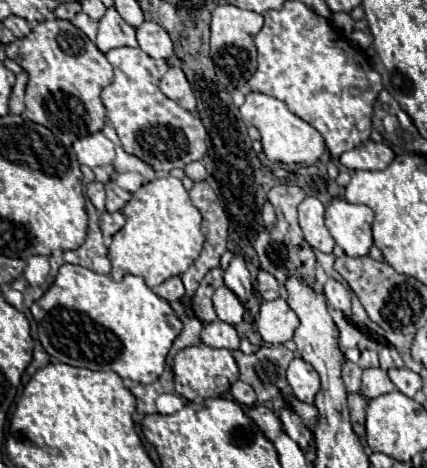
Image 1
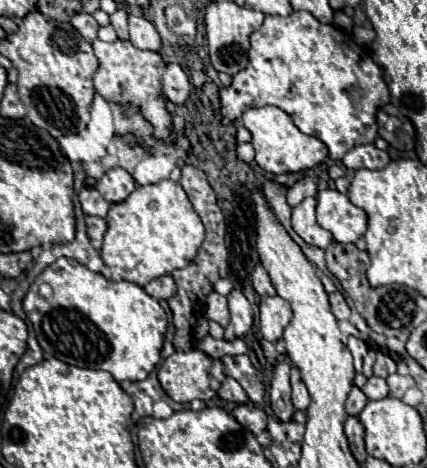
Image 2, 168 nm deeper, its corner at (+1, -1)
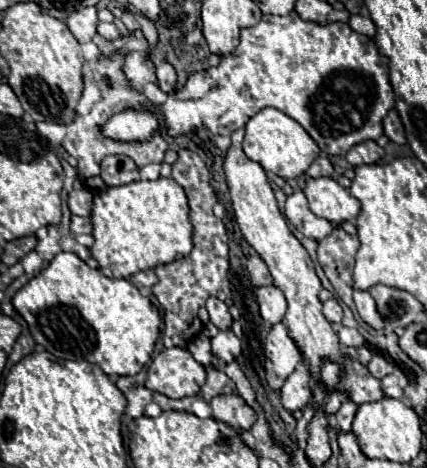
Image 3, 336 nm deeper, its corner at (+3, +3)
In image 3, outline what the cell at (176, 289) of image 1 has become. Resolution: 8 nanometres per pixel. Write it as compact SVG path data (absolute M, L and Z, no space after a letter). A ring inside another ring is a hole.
M147 269L147 271L139 271L137 275L131 275L129 281L139 289L149 289L149 287L153 287L157 283L157 277L155 277L153 269Z

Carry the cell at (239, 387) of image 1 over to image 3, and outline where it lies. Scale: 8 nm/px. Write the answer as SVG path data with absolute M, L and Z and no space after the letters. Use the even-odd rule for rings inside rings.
M207 369L207 381L201 387L201 397L205 401L211 401L217 395L231 395L231 393L235 393L233 381L223 371Z

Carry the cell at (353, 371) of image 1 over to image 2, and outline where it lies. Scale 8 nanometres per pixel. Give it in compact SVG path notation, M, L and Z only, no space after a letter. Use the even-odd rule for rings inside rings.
M353 385L351 391L349 391L349 397L347 397L347 403L345 403L347 413L349 413L349 415L359 415L359 413L363 411L365 403L367 403L365 393L363 393L357 385Z

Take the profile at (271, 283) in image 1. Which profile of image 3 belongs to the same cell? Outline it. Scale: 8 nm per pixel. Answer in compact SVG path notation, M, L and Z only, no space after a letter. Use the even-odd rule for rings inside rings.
M251 255L249 261L247 261L247 271L249 271L249 277L251 277L251 283L255 287L263 287L263 285L271 285L273 283L273 277L265 265L265 261L259 257L259 255Z

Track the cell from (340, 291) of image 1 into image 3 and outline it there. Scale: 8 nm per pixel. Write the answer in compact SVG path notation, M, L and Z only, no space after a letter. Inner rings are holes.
M329 299L323 303L323 315L329 323L341 323L343 319L343 309L335 299Z

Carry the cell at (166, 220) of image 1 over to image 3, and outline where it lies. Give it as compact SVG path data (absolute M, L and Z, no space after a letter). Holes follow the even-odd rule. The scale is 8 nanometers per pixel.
M169 177L107 187L93 199L91 223L95 243L89 249L91 257L97 259L101 269L109 269L119 279L129 279L133 273L187 257L193 247L193 227L187 213L185 191Z

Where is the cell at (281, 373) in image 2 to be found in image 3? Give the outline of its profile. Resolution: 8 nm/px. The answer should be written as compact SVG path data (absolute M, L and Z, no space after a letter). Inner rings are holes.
M281 321L271 327L265 341L265 371L271 389L279 391L283 381L295 371L303 361L303 355L297 343L289 337L287 325Z

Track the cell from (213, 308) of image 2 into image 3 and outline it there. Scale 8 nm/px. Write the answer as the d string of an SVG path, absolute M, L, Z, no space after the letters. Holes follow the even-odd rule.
M209 299L207 301L207 311L209 311L209 317L211 317L211 323L217 327L217 329L221 329L221 331L225 331L225 329L229 329L231 327L231 315L229 315L229 309L227 309L227 305L223 303L223 301L219 301L219 299Z

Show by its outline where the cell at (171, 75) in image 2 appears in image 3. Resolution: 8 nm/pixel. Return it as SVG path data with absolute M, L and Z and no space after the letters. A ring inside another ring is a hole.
M157 63L155 75L157 75L157 85L159 85L159 89L161 89L161 91L171 93L171 91L175 89L177 73L175 73L175 69L173 69L169 63Z

